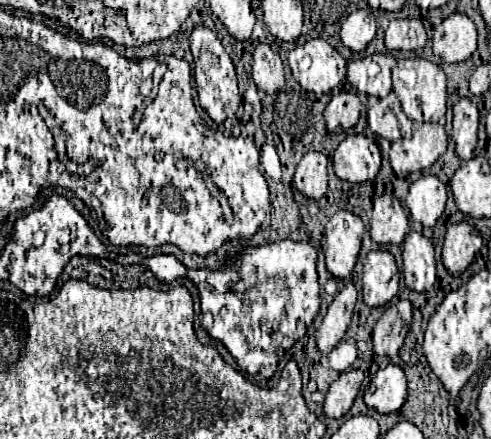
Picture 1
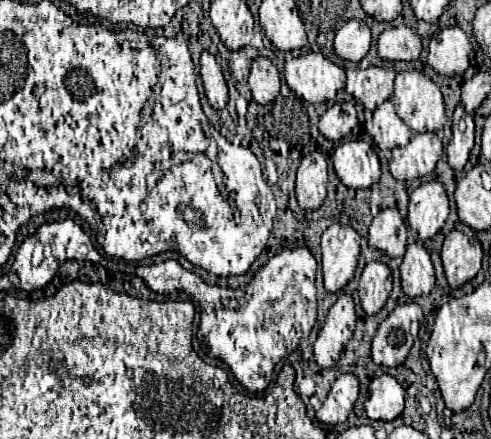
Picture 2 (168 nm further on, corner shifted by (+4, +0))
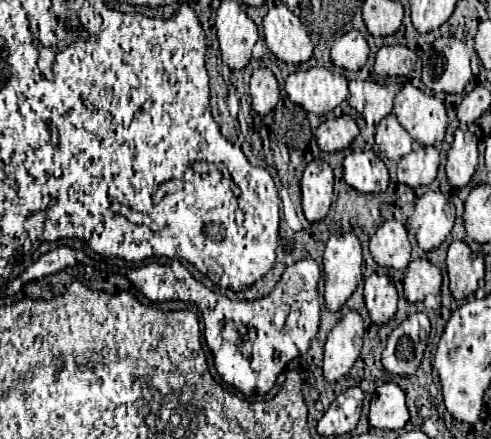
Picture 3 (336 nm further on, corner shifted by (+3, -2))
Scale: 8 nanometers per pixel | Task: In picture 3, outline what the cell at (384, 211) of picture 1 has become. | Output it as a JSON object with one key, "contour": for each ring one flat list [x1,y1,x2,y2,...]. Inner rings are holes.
{"contour":[[397,221,383,223,369,243,371,255,377,265,391,269,405,269,411,255,407,231]]}

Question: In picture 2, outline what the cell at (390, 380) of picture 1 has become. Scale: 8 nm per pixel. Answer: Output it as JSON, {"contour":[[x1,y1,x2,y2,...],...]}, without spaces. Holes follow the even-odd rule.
{"contour":[[392,375,376,377,368,387,364,401,366,415,374,421,392,421,404,409,404,389]]}

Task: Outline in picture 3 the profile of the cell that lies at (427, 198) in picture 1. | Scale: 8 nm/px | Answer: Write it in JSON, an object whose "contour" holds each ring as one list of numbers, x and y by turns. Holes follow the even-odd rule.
{"contour":[[427,191,415,205,411,227,417,233,419,247,429,253,435,251,451,233,455,223,455,205,435,191]]}

